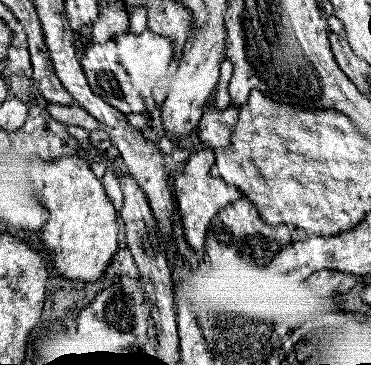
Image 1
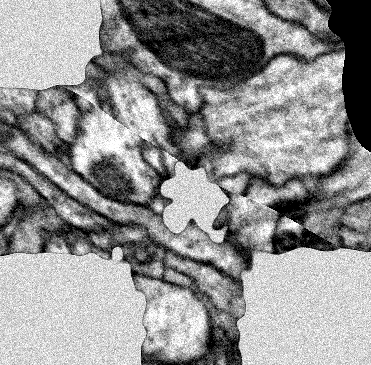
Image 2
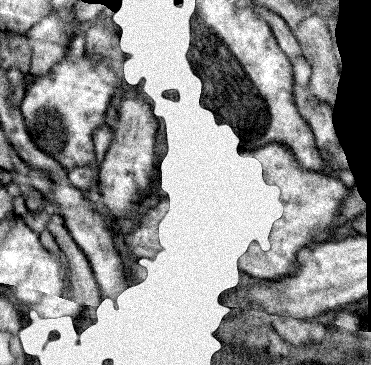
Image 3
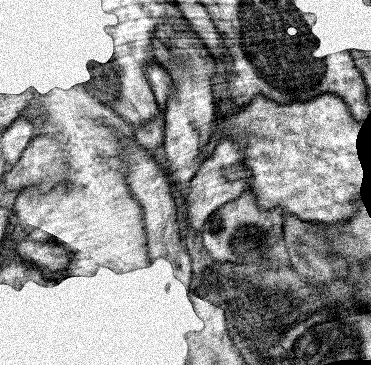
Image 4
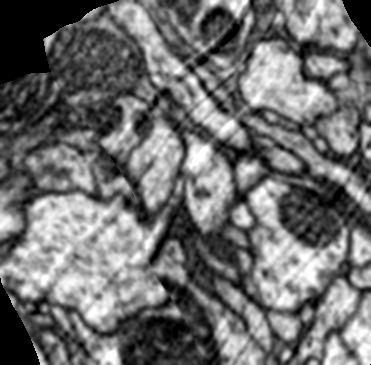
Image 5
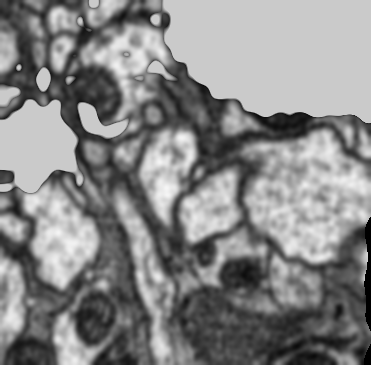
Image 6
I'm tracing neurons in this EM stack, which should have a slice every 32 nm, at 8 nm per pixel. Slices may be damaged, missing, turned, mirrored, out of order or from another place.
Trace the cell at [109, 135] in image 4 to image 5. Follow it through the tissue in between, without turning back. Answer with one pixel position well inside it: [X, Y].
[277, 159]

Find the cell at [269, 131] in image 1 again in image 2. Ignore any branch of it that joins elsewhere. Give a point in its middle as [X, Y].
[283, 117]

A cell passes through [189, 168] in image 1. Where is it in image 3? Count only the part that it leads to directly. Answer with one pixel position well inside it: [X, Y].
[153, 246]

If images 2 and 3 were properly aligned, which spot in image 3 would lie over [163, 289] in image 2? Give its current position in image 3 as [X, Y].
[34, 248]

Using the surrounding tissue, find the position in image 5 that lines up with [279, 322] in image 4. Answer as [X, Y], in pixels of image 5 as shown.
[57, 63]

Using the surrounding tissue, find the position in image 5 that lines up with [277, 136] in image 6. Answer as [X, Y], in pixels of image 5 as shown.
[142, 312]

